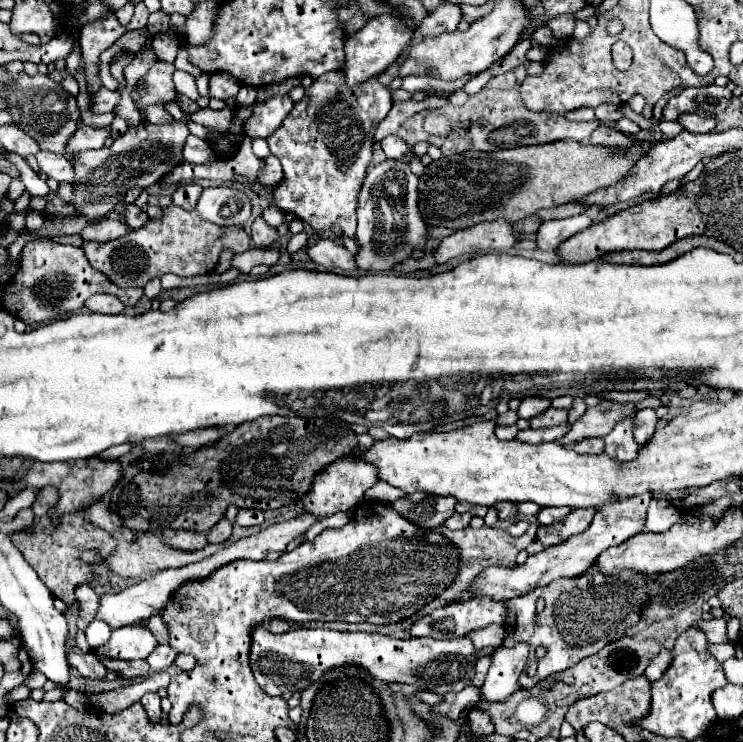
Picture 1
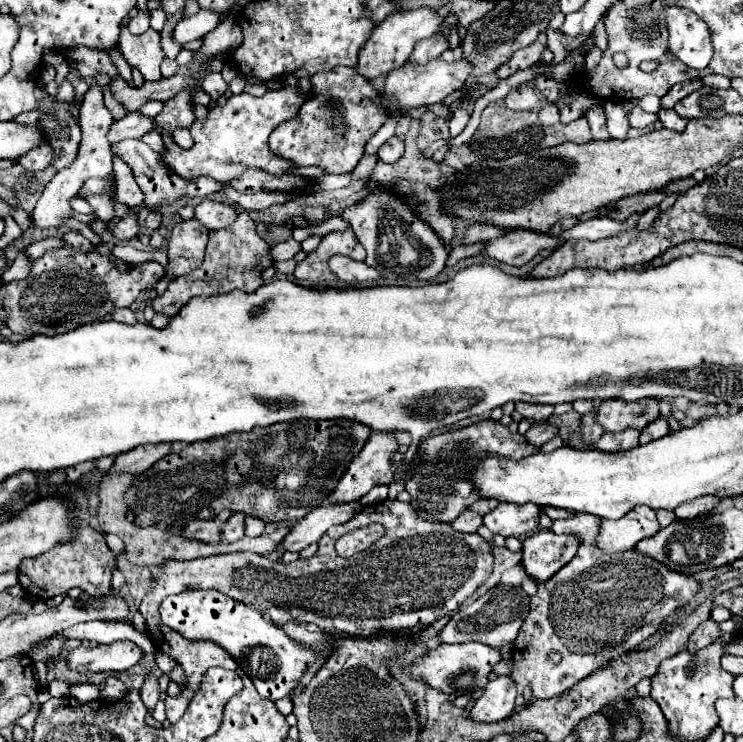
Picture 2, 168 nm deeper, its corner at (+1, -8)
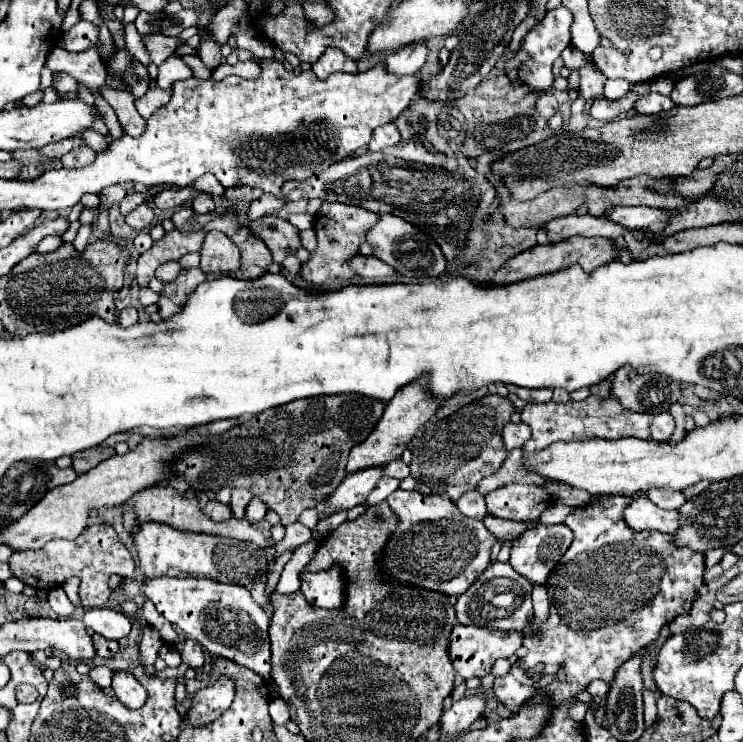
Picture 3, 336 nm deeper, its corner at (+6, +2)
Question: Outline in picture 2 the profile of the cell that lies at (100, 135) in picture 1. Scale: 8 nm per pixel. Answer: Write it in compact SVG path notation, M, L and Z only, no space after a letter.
M129 112L123 120L117 120L111 124L107 140L111 144L117 144L127 138L141 138L143 134L147 134L153 128L155 124L151 118L145 118L141 112Z

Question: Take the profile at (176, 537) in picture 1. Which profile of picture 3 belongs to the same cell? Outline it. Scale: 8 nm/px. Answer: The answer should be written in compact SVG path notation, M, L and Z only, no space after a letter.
M210 500L206 506L204 506L206 514L210 514L210 518L214 518L216 522L222 522L226 518L232 518L232 510L228 504L222 504L218 500Z

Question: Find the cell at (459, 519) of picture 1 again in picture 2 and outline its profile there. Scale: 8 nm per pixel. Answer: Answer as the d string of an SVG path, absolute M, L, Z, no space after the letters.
M463 510L455 520L453 520L453 530L455 532L477 532L477 528L481 526L481 516L471 512L471 510Z

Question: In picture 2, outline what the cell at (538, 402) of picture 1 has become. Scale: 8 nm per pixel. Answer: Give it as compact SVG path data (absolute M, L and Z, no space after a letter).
M515 404L515 410L529 422L543 422L549 416L553 416L553 406L541 406L541 404Z

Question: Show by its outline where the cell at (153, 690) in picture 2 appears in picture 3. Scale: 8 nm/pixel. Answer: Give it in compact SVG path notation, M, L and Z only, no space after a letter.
M146 626L142 632L142 642L140 642L140 658L142 658L142 666L154 666L156 658L158 658L158 650L162 646L162 636L156 628Z

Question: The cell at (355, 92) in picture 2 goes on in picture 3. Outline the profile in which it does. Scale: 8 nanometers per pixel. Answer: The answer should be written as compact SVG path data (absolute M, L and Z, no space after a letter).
M326 48L324 54L318 58L318 62L312 64L312 72L320 78L328 78L328 74L332 72L358 72L356 70L356 62L352 58L348 58L342 50L338 48Z

